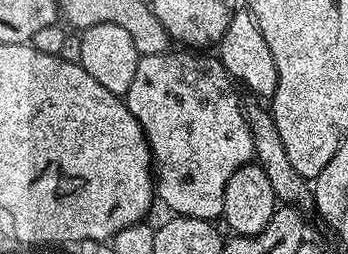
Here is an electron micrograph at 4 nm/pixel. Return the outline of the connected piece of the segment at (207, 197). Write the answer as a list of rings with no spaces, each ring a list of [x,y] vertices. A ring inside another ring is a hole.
[[[169,50],[167,52],[159,52],[158,54],[150,54],[149,56],[141,56],[140,61],[138,62],[138,70],[134,70],[134,82],[130,82],[130,90],[128,91],[128,95],[126,97],[126,103],[128,109],[130,110],[130,114],[134,114],[134,118],[138,118],[138,122],[142,126],[142,130],[146,134],[146,138],[148,139],[148,149],[152,152],[152,166],[154,169],[155,176],[155,184],[154,184],[154,192],[158,197],[159,203],[160,200],[165,204],[169,209],[167,210],[169,213],[175,214],[177,216],[189,216],[190,218],[202,218],[203,220],[210,220],[213,222],[219,221],[224,214],[224,199],[226,198],[226,182],[230,182],[230,178],[232,175],[239,170],[242,166],[246,166],[247,164],[253,163],[254,157],[256,155],[256,147],[254,146],[254,138],[252,137],[252,131],[250,130],[250,126],[248,125],[248,117],[246,115],[245,105],[240,105],[240,96],[236,91],[238,91],[237,85],[234,83],[231,76],[229,76],[228,71],[222,66],[222,62],[215,55],[212,56],[204,56],[208,54],[201,54],[196,50],[180,50],[184,52],[175,52],[175,50]]]

